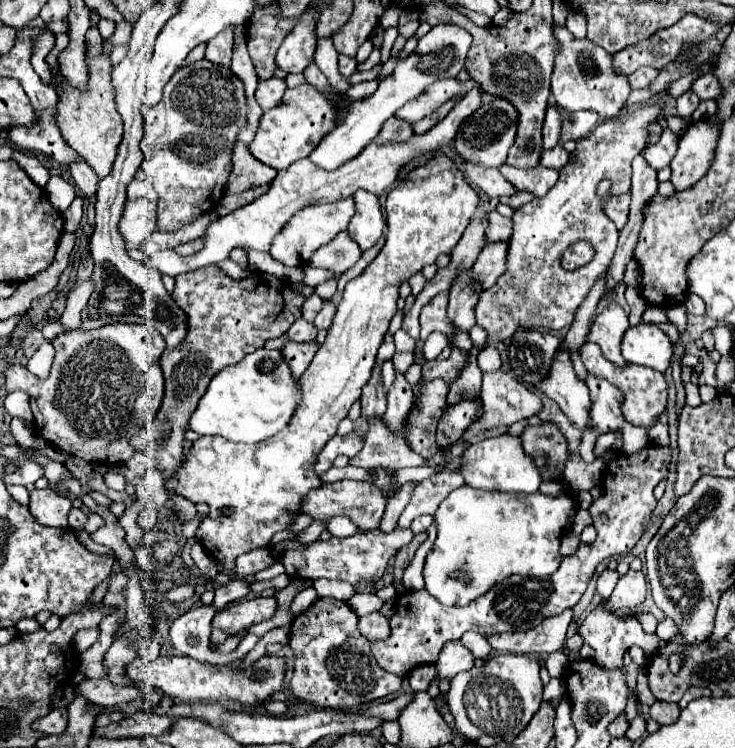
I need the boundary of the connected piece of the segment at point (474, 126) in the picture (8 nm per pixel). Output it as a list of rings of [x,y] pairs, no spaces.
[[[493,98],[487,104],[481,104],[465,122],[459,126],[457,136],[453,140],[455,152],[477,166],[485,168],[499,168],[507,160],[507,150],[515,142],[515,132],[517,132],[517,112],[515,108],[501,98]]]

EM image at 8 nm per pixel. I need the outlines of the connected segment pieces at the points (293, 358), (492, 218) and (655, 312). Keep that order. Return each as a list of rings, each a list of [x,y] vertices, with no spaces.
[[[287,342],[283,348],[281,348],[281,354],[285,354],[285,362],[289,362],[289,370],[293,370],[293,376],[299,378],[309,362],[313,360],[313,354],[317,352],[317,344],[315,342],[305,342],[305,344],[299,344],[299,342]]]
[[[493,210],[487,218],[489,218],[489,226],[487,226],[487,240],[489,242],[507,240],[509,234],[513,234],[513,222],[509,218],[501,216],[497,210]]]
[[[655,306],[648,308],[644,312],[644,314],[642,315],[642,320],[645,323],[654,324],[670,322],[670,320],[666,316],[665,310],[663,310],[662,308],[657,308]]]

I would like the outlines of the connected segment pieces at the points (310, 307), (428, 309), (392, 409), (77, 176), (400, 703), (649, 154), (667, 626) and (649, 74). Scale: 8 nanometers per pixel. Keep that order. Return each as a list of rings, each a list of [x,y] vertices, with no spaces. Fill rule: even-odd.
[[[311,294],[311,296],[305,300],[305,304],[303,304],[303,318],[305,318],[305,320],[313,320],[313,318],[319,314],[321,306],[323,306],[323,300],[321,300],[317,294]]]
[[[437,294],[423,310],[419,316],[421,322],[421,336],[429,336],[433,330],[443,332],[445,336],[453,336],[453,324],[447,318],[447,296],[445,294]]]
[[[395,372],[395,382],[387,392],[387,402],[389,406],[387,406],[387,412],[383,414],[383,422],[391,432],[405,434],[403,424],[409,410],[413,408],[413,388],[409,386],[409,382],[401,372]]]
[[[79,162],[79,164],[69,166],[69,172],[71,172],[71,176],[73,176],[73,180],[75,180],[75,186],[79,188],[79,192],[81,192],[85,198],[95,200],[95,192],[97,192],[97,182],[99,182],[99,178],[97,178],[97,174],[93,172],[93,168],[89,168],[87,162],[83,162],[83,164]]]
[[[403,694],[403,696],[397,696],[395,700],[389,700],[389,702],[379,702],[379,704],[371,704],[369,710],[363,710],[361,714],[365,716],[377,716],[377,718],[383,718],[383,720],[397,720],[401,710],[413,700],[413,694]]]
[[[665,128],[661,134],[661,140],[653,146],[647,146],[647,150],[643,150],[643,158],[649,162],[649,166],[653,166],[655,170],[661,170],[671,164],[677,152],[677,142],[679,138],[669,128]]]
[[[661,618],[659,624],[657,624],[657,632],[655,632],[655,634],[657,634],[661,640],[669,642],[673,636],[679,634],[679,630],[677,630],[677,624],[675,624],[671,618]]]
[[[639,68],[637,72],[629,74],[629,84],[633,90],[639,90],[639,88],[647,88],[655,78],[657,78],[659,70],[653,70],[653,68]]]

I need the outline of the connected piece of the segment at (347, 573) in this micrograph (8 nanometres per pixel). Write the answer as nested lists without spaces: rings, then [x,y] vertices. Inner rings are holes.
[[[411,528],[405,530],[393,530],[391,534],[383,534],[381,530],[373,530],[371,534],[353,534],[349,538],[333,538],[333,540],[317,540],[309,544],[309,548],[297,548],[297,550],[285,550],[281,554],[281,564],[285,566],[285,572],[289,578],[299,580],[317,580],[317,578],[337,578],[345,580],[349,584],[357,584],[361,578],[379,580],[387,568],[389,556],[395,556],[401,546],[409,544],[413,538]]]

